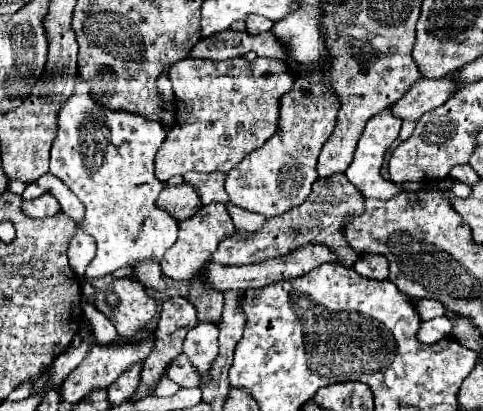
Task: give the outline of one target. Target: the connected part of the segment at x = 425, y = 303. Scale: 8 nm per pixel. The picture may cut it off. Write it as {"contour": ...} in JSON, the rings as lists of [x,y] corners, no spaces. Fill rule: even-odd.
{"contour":[[[416,298],[416,310],[420,310],[422,320],[430,320],[434,316],[444,316],[446,314],[442,304],[438,304],[436,300],[424,300],[424,298]]]}

